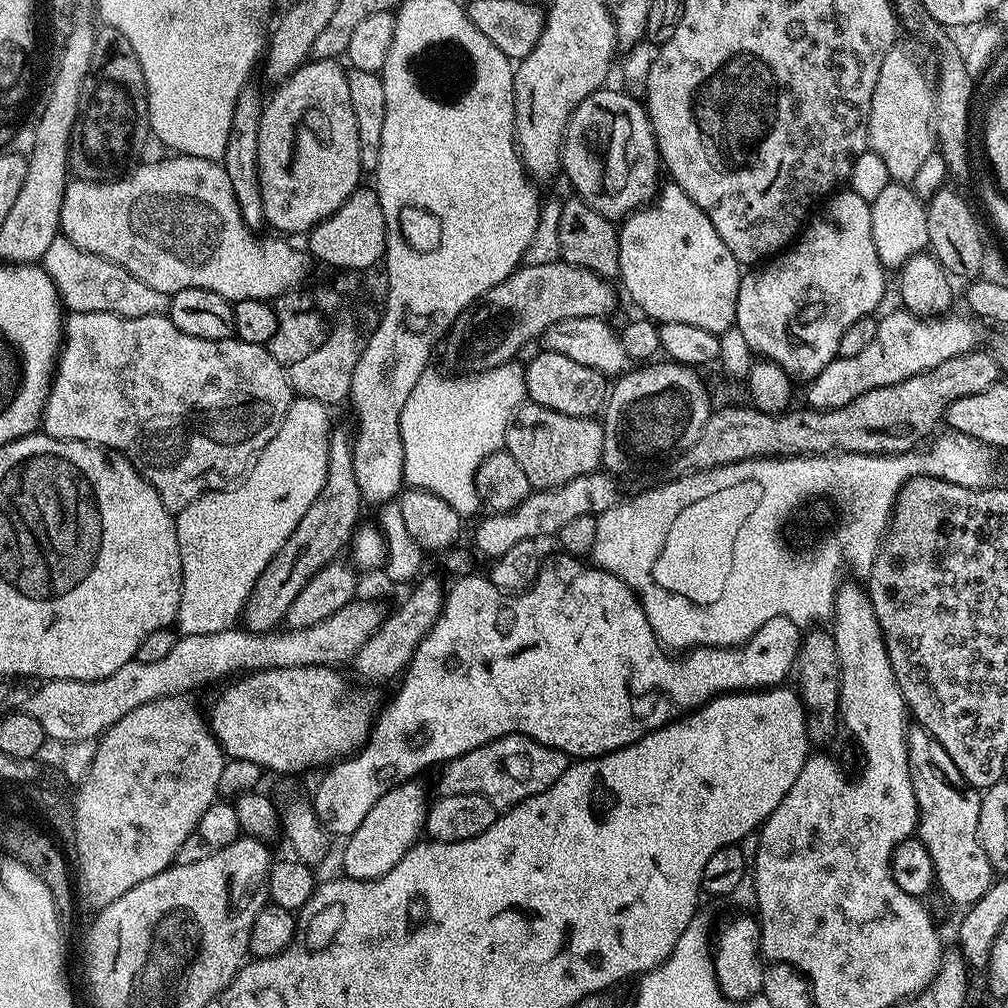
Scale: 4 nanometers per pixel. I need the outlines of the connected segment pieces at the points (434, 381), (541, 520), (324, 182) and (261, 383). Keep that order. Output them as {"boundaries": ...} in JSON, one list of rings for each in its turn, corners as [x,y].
{"boundaries":[[[[509,362],[494,366],[485,372],[472,374],[448,374],[439,376],[435,370],[425,372],[406,406],[402,406],[400,433],[404,447],[404,483],[408,488],[421,488],[430,494],[438,494],[442,502],[450,502],[461,518],[468,518],[482,508],[482,501],[476,489],[476,471],[490,454],[504,448],[504,436],[516,409],[525,403],[528,391],[524,385],[524,364]]],[[[597,470],[574,478],[557,488],[542,488],[532,491],[519,506],[509,512],[488,514],[488,517],[476,528],[475,551],[484,556],[495,558],[506,554],[518,542],[523,540],[543,541],[543,536],[555,537],[573,518],[582,518],[589,514],[599,514],[610,510],[618,503],[615,475]]],[[[309,59],[299,70],[284,81],[275,89],[272,97],[267,97],[264,113],[260,119],[260,129],[258,130],[258,174],[260,175],[260,189],[262,190],[262,210],[265,221],[269,225],[273,224],[277,228],[277,233],[301,232],[307,234],[318,222],[330,218],[346,198],[355,188],[361,187],[362,169],[360,166],[360,143],[358,142],[358,122],[354,122],[354,106],[350,106],[350,86],[348,85],[348,73],[345,65],[340,60],[313,60]]],[[[68,312],[64,321],[60,355],[44,403],[42,432],[45,436],[53,436],[59,440],[81,440],[120,453],[146,477],[150,486],[154,486],[154,490],[158,490],[158,498],[162,498],[169,512],[175,514],[181,512],[187,504],[194,502],[199,496],[227,489],[233,482],[239,481],[270,442],[270,438],[278,434],[278,426],[282,426],[293,399],[294,393],[292,385],[288,382],[288,375],[282,370],[282,366],[278,366],[278,362],[265,345],[242,342],[235,338],[227,340],[194,338],[190,334],[182,334],[182,330],[178,330],[178,326],[174,326],[174,322],[166,314],[146,318],[126,318],[109,312]]]]}

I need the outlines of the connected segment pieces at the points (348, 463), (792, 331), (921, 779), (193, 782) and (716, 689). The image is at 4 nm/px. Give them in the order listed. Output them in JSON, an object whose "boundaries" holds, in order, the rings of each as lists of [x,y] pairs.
{"boundaries":[[[[340,426],[333,427],[328,437],[328,465],[326,482],[318,490],[318,498],[310,502],[310,510],[302,514],[302,522],[286,538],[280,553],[268,563],[266,570],[252,588],[250,598],[242,613],[243,623],[249,632],[271,632],[285,623],[290,602],[302,594],[302,586],[322,570],[322,566],[331,564],[341,555],[340,551],[349,547],[352,536],[361,523],[360,491],[358,478],[354,478],[354,454],[352,453],[353,433]]],[[[850,190],[829,195],[819,211],[805,223],[791,247],[741,275],[734,327],[742,332],[749,349],[757,357],[773,360],[789,376],[801,376],[801,381],[807,382],[837,359],[842,334],[846,334],[858,318],[877,311],[875,308],[884,300],[886,272],[876,257],[874,234],[870,234],[871,209],[869,201],[858,198],[858,194]]],[[[925,728],[908,729],[908,765],[912,771],[914,798],[920,811],[918,839],[930,850],[936,867],[936,883],[948,900],[967,906],[978,902],[990,890],[994,873],[986,850],[980,845],[978,818],[981,793],[971,788],[958,774],[958,766],[950,762],[950,754]]],[[[181,694],[167,696],[154,702],[146,702],[142,706],[138,706],[138,710],[130,710],[130,714],[126,714],[126,718],[118,718],[118,722],[114,722],[114,726],[107,728],[103,736],[99,737],[88,777],[85,778],[88,784],[79,785],[84,789],[84,792],[82,793],[80,790],[80,812],[78,813],[81,863],[87,885],[86,900],[89,905],[96,904],[97,909],[102,909],[110,902],[122,898],[122,894],[126,894],[130,890],[134,890],[134,886],[146,882],[146,878],[154,878],[154,874],[162,874],[166,869],[171,868],[176,863],[176,855],[182,842],[186,842],[186,838],[190,838],[190,834],[194,830],[194,826],[198,826],[202,814],[206,814],[206,810],[210,810],[210,806],[217,803],[220,790],[218,778],[222,778],[226,757],[223,750],[220,749],[216,737],[212,735],[205,713],[203,716],[188,699],[187,695]]],[[[567,554],[559,555],[552,556],[549,560],[547,557],[541,563],[538,578],[534,578],[532,585],[524,592],[502,594],[492,585],[492,581],[487,575],[478,576],[478,574],[461,576],[455,581],[456,585],[453,588],[451,585],[447,589],[444,609],[438,622],[434,622],[434,626],[426,634],[426,638],[422,638],[422,642],[416,647],[414,658],[402,673],[402,679],[399,681],[399,683],[401,682],[400,689],[397,690],[396,697],[389,702],[388,708],[382,709],[381,712],[379,709],[364,747],[359,752],[333,763],[327,769],[329,772],[321,778],[320,785],[316,788],[316,797],[311,797],[312,809],[315,810],[325,832],[333,837],[340,836],[339,838],[352,836],[354,830],[358,830],[358,826],[362,826],[362,821],[366,819],[370,806],[374,806],[374,802],[378,802],[378,798],[382,798],[382,794],[386,794],[391,788],[396,788],[408,780],[416,780],[419,777],[419,772],[426,771],[431,764],[443,766],[448,761],[458,758],[470,750],[478,750],[478,746],[486,746],[503,736],[529,736],[534,742],[556,748],[559,752],[565,752],[570,758],[604,756],[608,752],[625,748],[627,744],[638,742],[646,733],[672,723],[673,720],[685,715],[689,710],[699,708],[701,704],[712,700],[715,696],[725,692],[775,688],[783,685],[787,681],[784,680],[787,676],[789,679],[796,663],[796,657],[800,655],[802,639],[802,630],[794,622],[781,616],[770,618],[770,622],[762,625],[745,644],[735,648],[694,648],[677,655],[680,657],[675,660],[672,657],[675,655],[665,651],[660,639],[654,634],[654,630],[644,613],[644,607],[641,606],[639,598],[632,591],[630,585],[619,580],[614,574],[595,567],[583,559]]]]}

